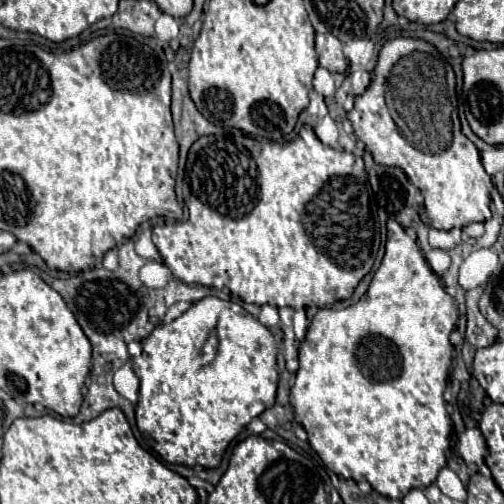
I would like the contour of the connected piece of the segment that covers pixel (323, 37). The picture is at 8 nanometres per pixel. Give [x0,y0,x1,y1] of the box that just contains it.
[317,34,347,72]

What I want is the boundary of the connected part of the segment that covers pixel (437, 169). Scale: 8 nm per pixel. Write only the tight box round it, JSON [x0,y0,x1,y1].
[349,38,493,230]

